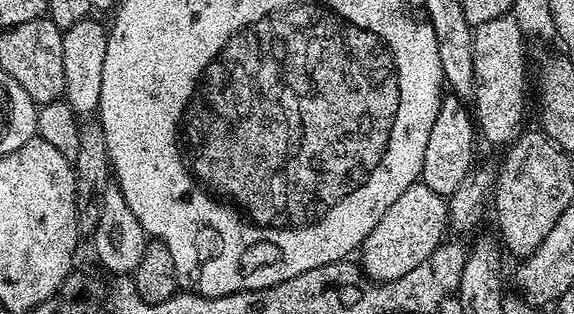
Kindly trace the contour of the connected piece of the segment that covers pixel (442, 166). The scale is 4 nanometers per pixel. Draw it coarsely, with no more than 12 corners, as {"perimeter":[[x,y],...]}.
{"perimeter":[[454,94],[439,101],[421,182],[450,198],[472,172],[477,125]]}

